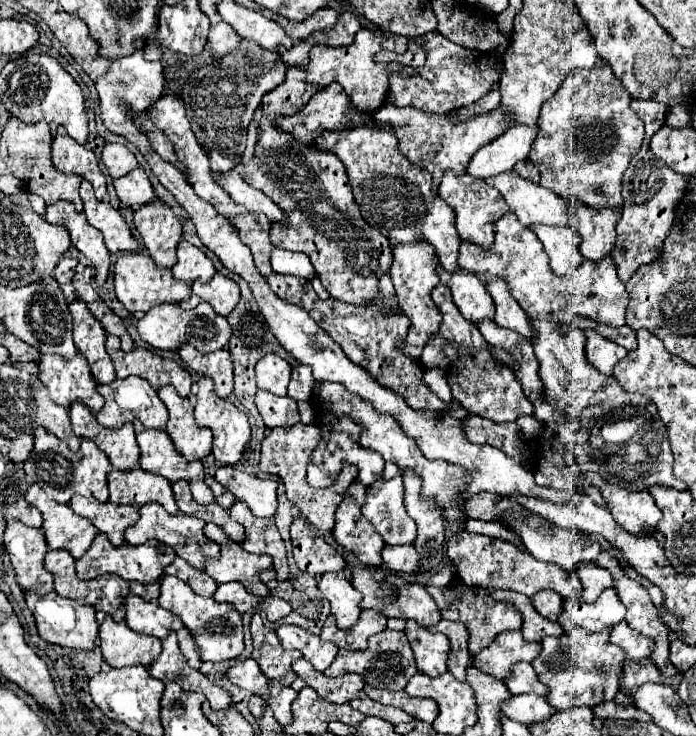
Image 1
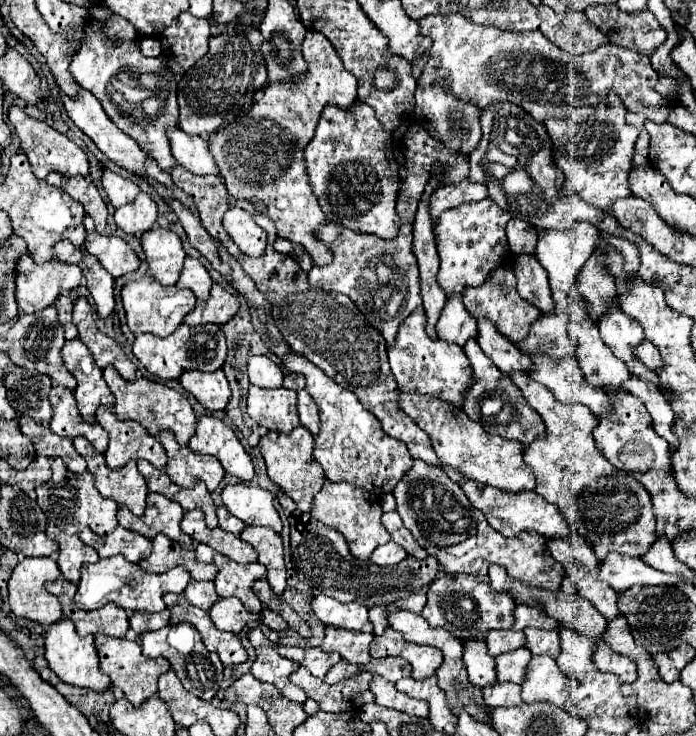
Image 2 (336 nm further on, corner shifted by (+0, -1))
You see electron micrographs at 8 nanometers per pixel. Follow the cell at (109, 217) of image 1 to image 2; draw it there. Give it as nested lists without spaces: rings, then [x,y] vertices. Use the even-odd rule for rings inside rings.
[[[85,217],[85,229],[87,229],[85,251],[91,253],[109,271],[113,279],[119,279],[139,269],[139,259],[135,251],[123,239],[113,235],[111,237],[97,235],[93,229],[93,219],[89,217]]]

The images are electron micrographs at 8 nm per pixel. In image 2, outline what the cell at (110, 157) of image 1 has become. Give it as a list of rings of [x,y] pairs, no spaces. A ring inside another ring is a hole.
[[[111,171],[103,173],[101,183],[103,183],[103,189],[105,189],[105,193],[107,193],[107,197],[109,197],[109,201],[115,209],[131,203],[141,191],[133,181],[123,179],[123,177],[119,177],[117,173],[111,173]]]

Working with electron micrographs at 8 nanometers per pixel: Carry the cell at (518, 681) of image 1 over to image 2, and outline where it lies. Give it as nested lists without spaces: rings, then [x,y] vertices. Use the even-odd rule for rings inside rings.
[[[521,647],[513,653],[497,655],[495,657],[495,671],[497,681],[511,681],[511,683],[523,683],[525,679],[525,667],[531,659],[531,651]]]

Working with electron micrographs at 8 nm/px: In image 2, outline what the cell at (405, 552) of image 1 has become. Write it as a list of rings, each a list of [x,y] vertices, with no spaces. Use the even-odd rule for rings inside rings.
[[[393,541],[379,545],[373,553],[371,553],[371,561],[377,565],[397,565],[407,557],[405,549]]]

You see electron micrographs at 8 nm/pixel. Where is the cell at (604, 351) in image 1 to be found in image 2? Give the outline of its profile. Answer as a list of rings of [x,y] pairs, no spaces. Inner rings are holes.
[[[627,379],[625,381],[625,391],[635,395],[645,405],[645,409],[651,415],[653,429],[657,431],[657,435],[667,439],[669,453],[673,455],[679,447],[679,441],[673,433],[673,425],[675,425],[677,417],[675,417],[671,405],[669,405],[669,401],[655,387],[649,387],[649,383],[641,383],[641,379]]]

